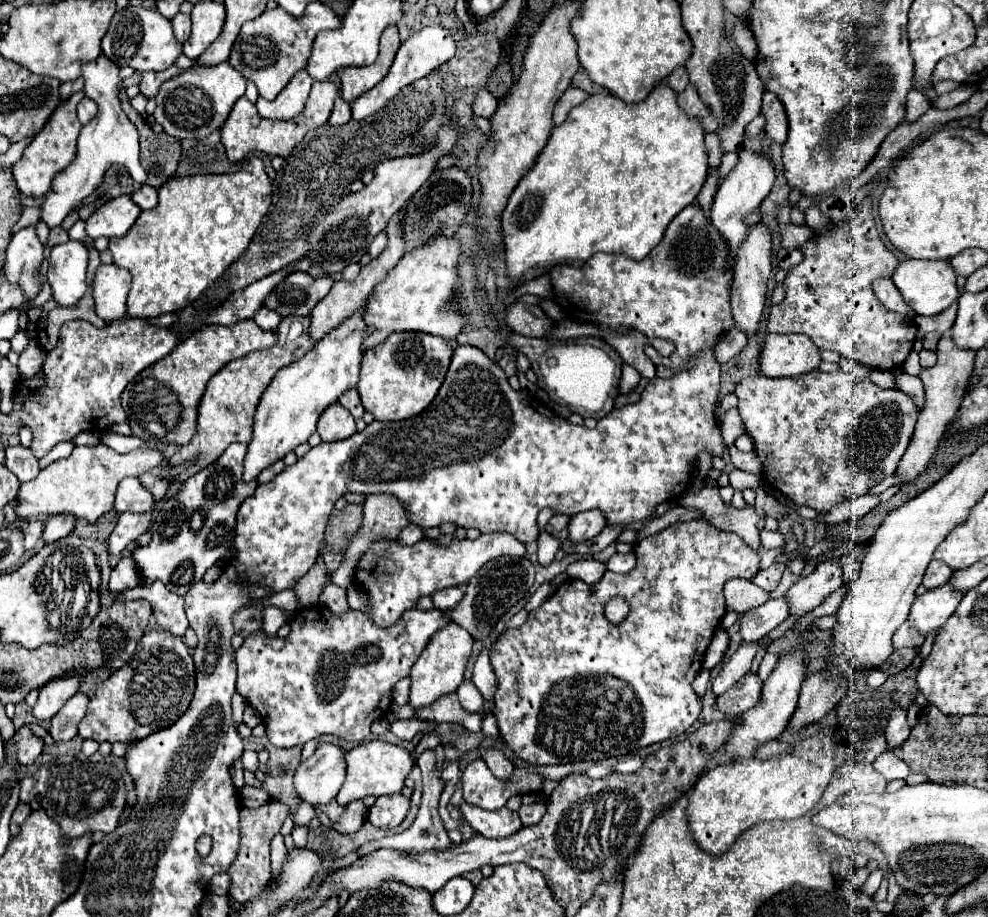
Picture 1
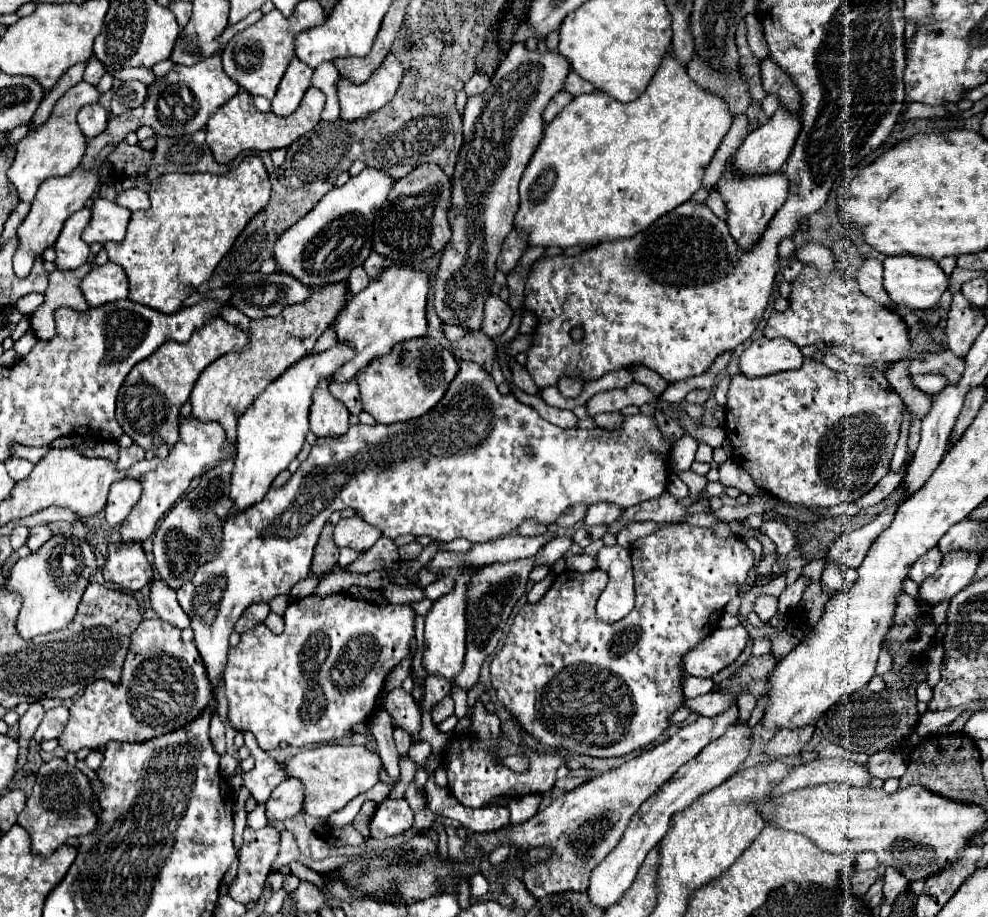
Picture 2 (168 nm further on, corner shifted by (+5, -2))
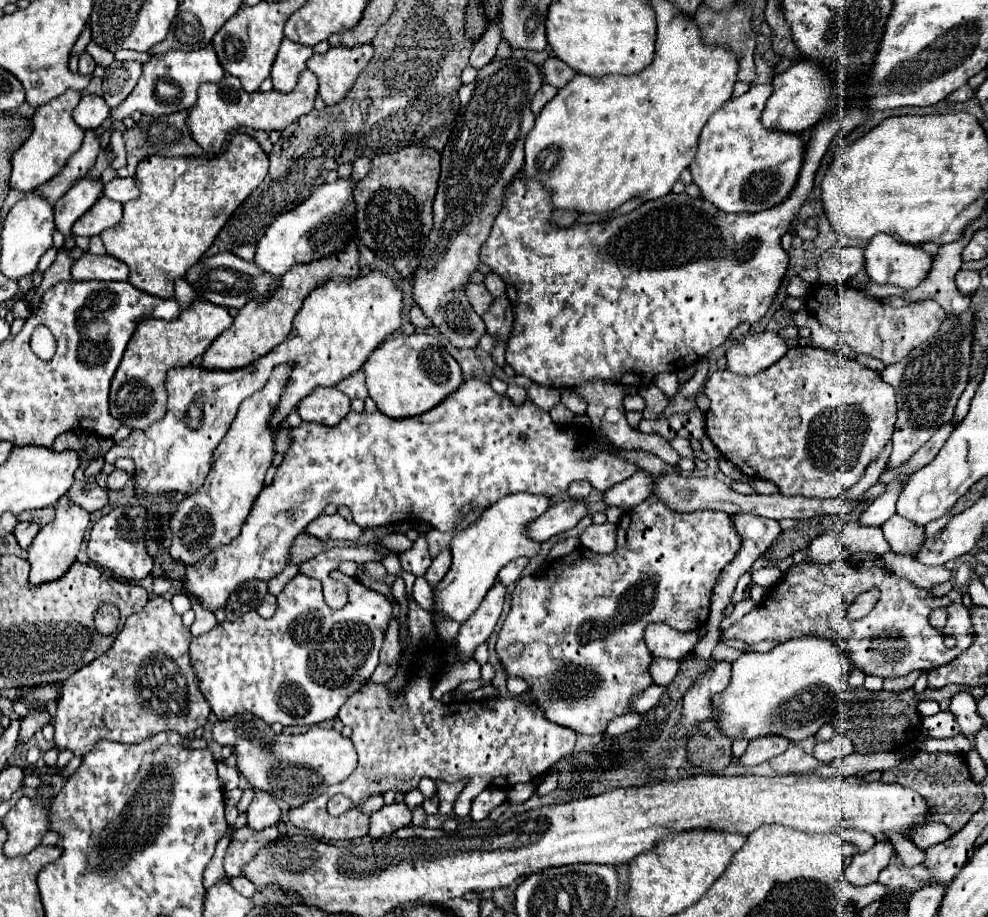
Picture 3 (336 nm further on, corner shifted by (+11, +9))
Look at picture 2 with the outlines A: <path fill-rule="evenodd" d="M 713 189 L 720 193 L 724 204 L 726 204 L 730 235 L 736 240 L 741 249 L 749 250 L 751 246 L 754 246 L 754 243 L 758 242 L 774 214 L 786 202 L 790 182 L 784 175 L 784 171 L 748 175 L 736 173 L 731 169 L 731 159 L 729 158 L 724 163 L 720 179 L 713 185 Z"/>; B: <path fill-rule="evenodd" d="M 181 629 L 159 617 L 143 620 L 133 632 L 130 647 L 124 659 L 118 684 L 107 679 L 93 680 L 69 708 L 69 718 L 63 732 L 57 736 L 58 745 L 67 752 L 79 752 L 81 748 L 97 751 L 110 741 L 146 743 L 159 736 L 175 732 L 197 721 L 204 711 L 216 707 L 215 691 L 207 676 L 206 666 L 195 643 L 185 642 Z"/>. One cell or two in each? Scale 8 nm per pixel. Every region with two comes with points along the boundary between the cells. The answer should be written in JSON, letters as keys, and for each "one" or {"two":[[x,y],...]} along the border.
{"A":"one","B":"one"}

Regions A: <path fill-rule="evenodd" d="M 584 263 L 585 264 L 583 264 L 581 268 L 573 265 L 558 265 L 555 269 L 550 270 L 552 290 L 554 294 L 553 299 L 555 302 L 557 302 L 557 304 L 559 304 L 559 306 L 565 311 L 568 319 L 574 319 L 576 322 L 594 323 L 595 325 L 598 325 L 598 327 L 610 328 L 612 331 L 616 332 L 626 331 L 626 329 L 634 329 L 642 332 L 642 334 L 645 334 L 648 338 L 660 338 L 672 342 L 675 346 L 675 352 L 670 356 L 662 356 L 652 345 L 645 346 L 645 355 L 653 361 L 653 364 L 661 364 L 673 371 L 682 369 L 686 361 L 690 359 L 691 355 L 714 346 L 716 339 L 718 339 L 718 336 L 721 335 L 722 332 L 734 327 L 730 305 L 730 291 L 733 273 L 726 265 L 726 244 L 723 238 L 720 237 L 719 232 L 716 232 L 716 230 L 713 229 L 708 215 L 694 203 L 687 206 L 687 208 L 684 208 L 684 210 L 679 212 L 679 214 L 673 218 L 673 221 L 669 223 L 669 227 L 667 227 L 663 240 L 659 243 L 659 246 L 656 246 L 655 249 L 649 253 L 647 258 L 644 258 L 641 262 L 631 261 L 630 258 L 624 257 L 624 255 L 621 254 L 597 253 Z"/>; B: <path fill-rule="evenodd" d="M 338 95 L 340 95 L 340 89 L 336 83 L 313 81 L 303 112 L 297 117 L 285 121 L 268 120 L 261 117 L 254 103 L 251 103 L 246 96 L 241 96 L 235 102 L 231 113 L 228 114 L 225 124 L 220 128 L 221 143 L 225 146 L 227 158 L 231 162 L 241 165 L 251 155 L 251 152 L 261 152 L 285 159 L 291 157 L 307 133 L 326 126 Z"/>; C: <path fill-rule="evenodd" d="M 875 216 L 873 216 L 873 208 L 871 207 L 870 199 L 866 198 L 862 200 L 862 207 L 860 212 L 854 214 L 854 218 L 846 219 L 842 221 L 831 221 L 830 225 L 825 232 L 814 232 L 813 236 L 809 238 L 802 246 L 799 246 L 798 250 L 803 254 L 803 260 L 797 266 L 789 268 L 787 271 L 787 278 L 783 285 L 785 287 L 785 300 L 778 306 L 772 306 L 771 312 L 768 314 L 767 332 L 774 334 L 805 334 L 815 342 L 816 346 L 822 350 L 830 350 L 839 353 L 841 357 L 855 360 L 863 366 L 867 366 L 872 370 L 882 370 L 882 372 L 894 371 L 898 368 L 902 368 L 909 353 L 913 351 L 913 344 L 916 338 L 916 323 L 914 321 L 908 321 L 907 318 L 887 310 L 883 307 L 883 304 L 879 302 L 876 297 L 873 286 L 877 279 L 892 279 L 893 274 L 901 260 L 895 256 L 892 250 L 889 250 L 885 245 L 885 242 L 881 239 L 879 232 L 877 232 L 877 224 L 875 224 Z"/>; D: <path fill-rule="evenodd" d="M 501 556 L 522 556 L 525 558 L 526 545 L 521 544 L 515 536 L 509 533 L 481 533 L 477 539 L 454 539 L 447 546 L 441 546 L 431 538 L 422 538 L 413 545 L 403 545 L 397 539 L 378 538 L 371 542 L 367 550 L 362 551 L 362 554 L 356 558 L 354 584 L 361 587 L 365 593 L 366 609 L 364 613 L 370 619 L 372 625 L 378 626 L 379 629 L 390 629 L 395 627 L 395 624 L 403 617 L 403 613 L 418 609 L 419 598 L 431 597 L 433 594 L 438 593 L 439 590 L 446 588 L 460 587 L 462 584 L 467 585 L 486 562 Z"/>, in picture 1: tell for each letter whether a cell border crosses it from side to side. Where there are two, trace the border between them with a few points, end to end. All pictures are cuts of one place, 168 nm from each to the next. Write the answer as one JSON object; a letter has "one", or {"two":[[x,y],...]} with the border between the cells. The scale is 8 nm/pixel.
{"A":"one","B":"one","C":"one","D":"one"}

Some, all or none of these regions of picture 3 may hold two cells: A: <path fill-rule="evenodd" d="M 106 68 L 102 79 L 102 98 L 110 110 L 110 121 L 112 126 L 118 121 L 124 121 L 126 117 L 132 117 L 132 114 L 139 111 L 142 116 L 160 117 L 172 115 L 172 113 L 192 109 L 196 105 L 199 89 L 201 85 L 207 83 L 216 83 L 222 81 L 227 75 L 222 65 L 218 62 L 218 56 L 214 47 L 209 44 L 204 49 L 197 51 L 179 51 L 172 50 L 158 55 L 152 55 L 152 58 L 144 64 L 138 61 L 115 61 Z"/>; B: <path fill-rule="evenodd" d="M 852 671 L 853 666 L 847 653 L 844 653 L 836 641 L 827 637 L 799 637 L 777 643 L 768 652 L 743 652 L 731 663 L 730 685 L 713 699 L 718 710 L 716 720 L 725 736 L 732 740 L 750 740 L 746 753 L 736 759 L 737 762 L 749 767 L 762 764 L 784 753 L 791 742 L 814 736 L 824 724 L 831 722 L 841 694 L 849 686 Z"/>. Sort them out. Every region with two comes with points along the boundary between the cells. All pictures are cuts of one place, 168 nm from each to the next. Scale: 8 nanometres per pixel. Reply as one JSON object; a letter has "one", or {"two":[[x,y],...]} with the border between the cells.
{"A":{"two":[[142,64],[141,73],[133,89],[115,107],[111,108]]},"B":{"two":[[750,740],[757,736],[776,734],[784,736],[791,741]]}}

